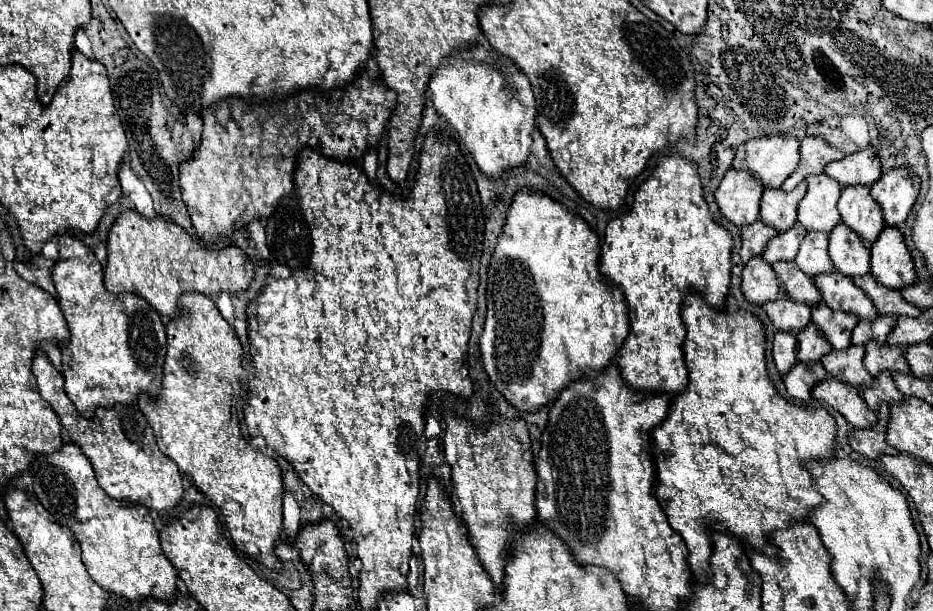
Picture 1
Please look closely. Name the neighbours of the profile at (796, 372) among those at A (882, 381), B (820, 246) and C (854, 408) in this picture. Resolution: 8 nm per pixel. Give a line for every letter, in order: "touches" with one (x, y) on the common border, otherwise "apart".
A: apart
B: apart
C: touches (813, 388)

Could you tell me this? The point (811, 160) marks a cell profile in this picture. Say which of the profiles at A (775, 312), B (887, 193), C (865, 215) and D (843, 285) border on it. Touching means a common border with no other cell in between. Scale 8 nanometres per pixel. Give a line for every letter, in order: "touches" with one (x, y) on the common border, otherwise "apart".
A: apart
B: apart
C: apart
D: apart

